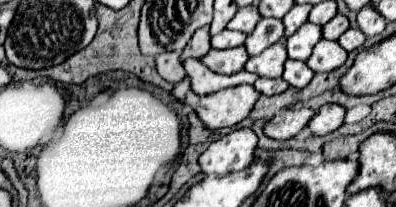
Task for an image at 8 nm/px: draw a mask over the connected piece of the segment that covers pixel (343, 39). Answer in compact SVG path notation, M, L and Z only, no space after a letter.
M349 28L349 30L345 30L341 36L339 36L339 40L337 40L347 52L351 52L351 50L357 50L363 42L365 42L365 36L363 36L363 32L359 32L357 28Z

